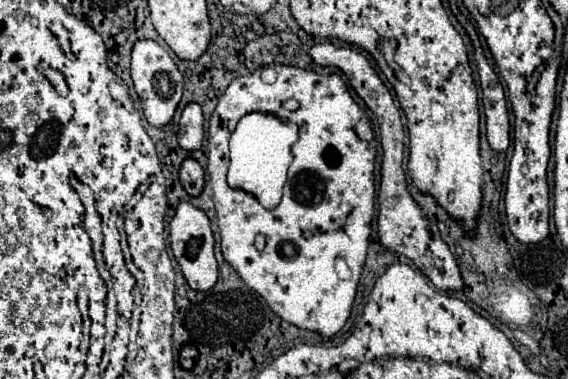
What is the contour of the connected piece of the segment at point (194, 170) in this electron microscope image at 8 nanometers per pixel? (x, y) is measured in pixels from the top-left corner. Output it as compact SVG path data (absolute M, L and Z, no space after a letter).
M186 158L180 168L180 182L190 196L198 196L204 188L204 170L194 158Z

